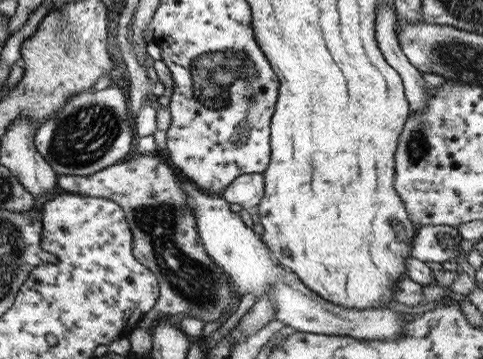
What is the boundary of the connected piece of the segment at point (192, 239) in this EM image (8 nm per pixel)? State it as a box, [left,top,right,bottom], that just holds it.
[55,154,239,329]

